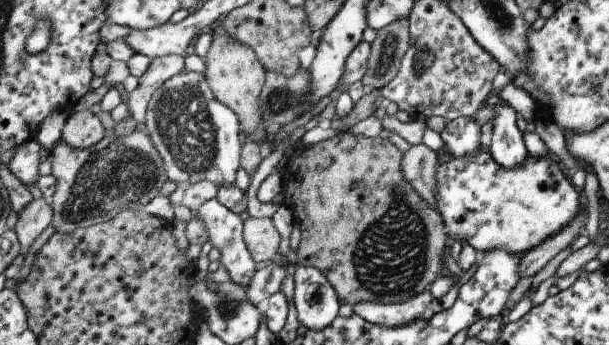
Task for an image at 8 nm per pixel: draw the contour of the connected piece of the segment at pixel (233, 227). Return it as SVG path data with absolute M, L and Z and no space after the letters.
M217 197L206 202L195 215L204 223L208 236L207 241L212 244L212 247L220 251L219 260L228 269L231 280L248 289L260 265L248 249L244 233L245 221L240 219L238 212L234 212L228 206L220 203Z

